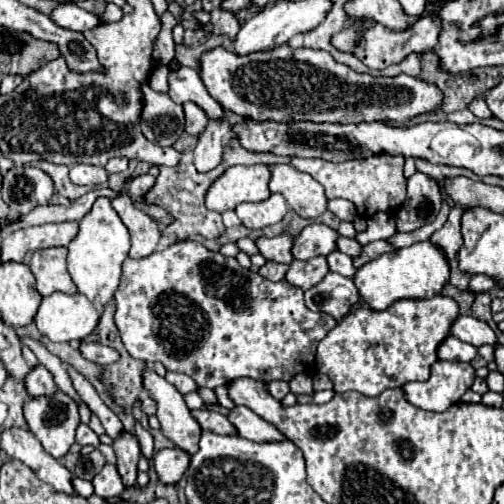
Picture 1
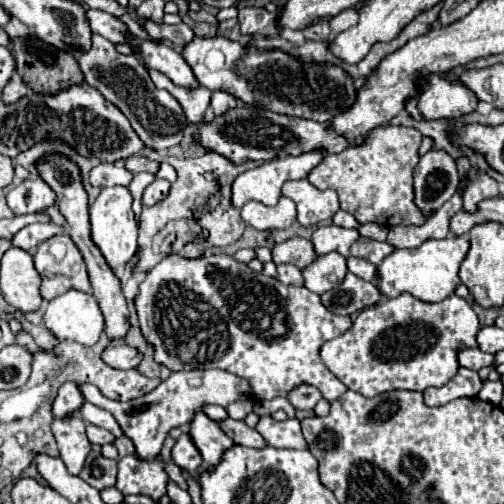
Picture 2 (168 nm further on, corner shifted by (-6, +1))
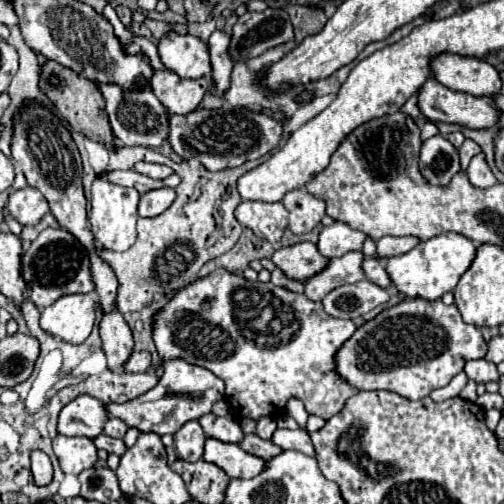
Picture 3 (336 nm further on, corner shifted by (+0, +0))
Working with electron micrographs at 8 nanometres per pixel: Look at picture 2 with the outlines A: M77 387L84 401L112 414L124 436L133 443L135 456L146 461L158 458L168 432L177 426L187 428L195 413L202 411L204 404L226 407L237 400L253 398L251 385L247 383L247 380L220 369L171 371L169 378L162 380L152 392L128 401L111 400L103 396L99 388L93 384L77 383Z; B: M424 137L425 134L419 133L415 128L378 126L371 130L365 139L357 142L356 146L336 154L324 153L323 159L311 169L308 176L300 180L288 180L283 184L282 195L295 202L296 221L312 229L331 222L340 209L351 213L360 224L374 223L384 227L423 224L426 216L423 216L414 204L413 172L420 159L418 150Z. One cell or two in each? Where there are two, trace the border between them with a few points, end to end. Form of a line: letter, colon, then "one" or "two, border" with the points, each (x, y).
A: one
B: two, border (306, 176), (320, 189), (332, 189), (337, 195), (340, 208)

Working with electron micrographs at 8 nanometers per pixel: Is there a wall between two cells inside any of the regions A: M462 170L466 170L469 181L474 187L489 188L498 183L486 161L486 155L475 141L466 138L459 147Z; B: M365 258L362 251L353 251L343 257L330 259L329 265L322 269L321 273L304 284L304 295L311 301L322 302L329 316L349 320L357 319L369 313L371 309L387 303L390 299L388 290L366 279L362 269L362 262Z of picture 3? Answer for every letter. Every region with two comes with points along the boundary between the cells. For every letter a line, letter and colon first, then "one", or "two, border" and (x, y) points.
A: two, border (482, 150), (470, 159), (466, 170)
B: two, border (365, 278), (356, 282), (346, 282), (335, 286), (322, 301)

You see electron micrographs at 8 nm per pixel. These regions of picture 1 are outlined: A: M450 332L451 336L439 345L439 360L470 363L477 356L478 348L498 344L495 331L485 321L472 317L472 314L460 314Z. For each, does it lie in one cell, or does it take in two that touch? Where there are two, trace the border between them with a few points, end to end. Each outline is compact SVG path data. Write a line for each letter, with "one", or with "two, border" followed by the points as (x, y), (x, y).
A: two, border (451, 336), (457, 336), (477, 348)

